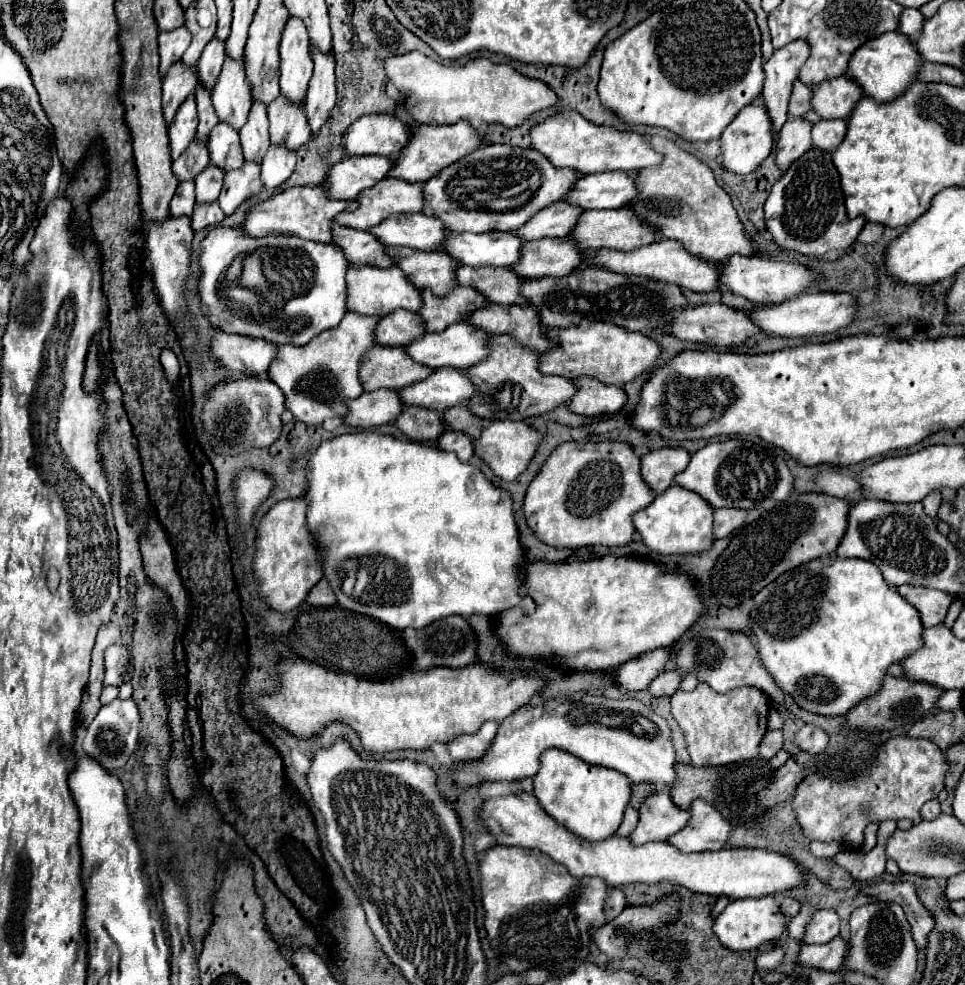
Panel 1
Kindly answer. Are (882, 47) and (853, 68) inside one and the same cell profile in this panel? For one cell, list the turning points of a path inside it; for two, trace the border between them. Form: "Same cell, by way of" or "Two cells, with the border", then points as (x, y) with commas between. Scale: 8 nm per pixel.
Same cell, by way of (878, 57), (863, 54)

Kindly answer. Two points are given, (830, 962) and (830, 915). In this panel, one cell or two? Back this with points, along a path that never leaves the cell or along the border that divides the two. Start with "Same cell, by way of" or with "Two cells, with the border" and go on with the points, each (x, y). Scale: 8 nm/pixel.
Two cells, with the border (801, 944), (807, 943), (812, 945), (823, 945), (829, 943), (830, 941), (832, 941), (832, 939), (835, 939), (837, 936), (839, 936)

